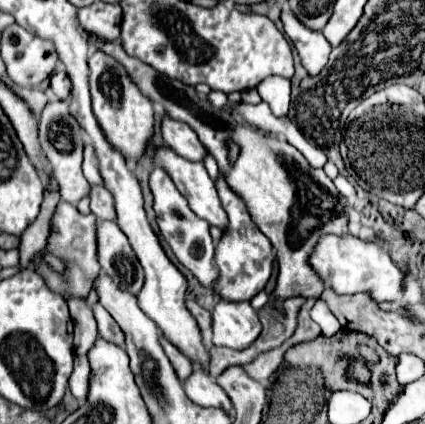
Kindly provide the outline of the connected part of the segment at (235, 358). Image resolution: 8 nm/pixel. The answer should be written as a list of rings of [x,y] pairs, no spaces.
[[[210,347],[210,367],[208,373],[212,379],[216,379],[228,365],[240,365],[248,363],[252,357],[246,357],[246,351],[232,351],[226,347]]]

